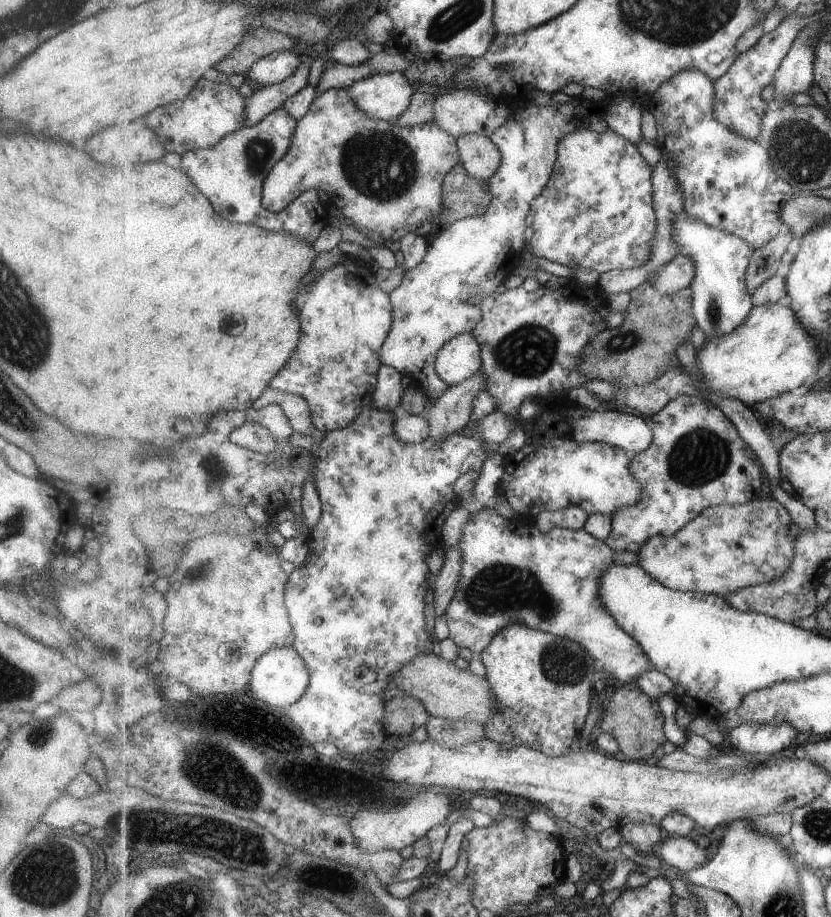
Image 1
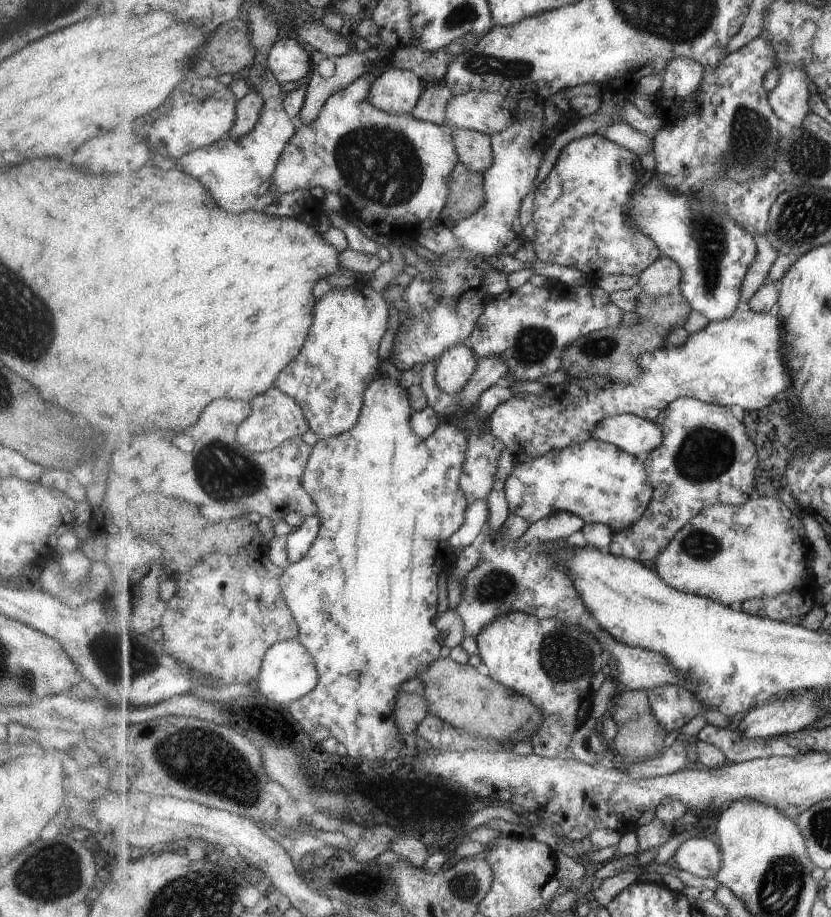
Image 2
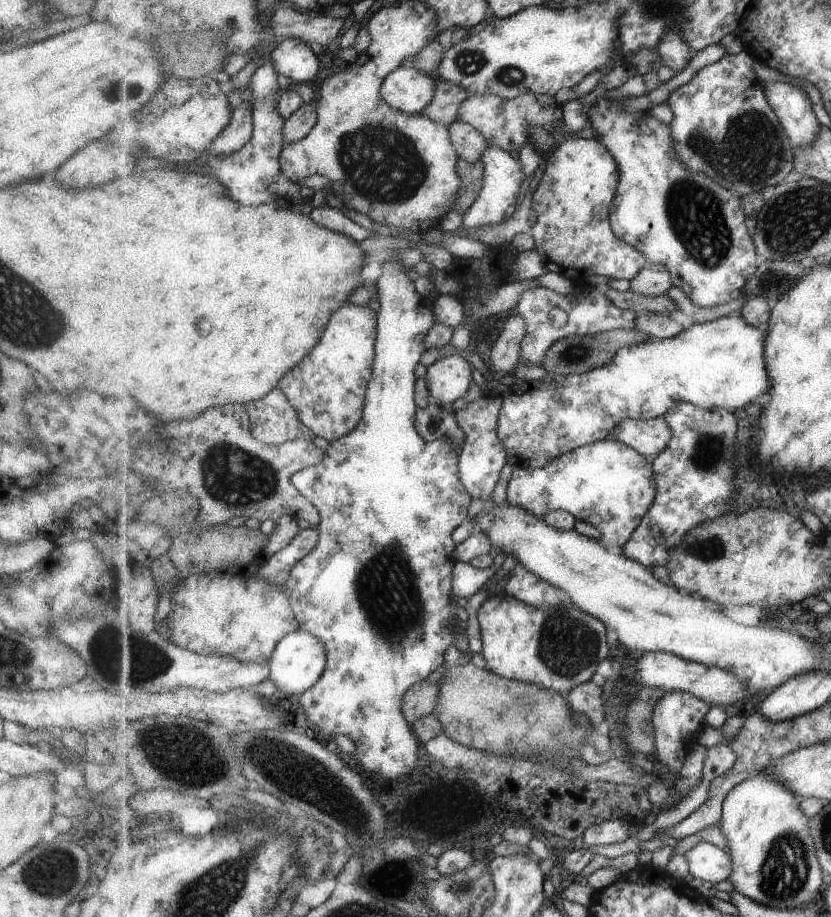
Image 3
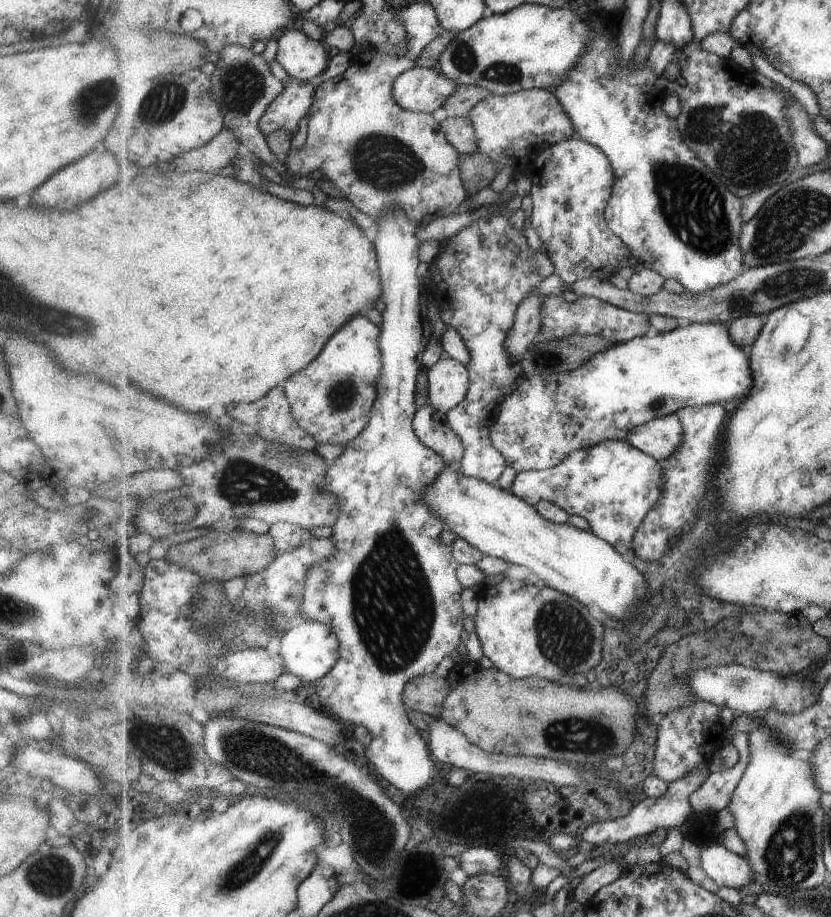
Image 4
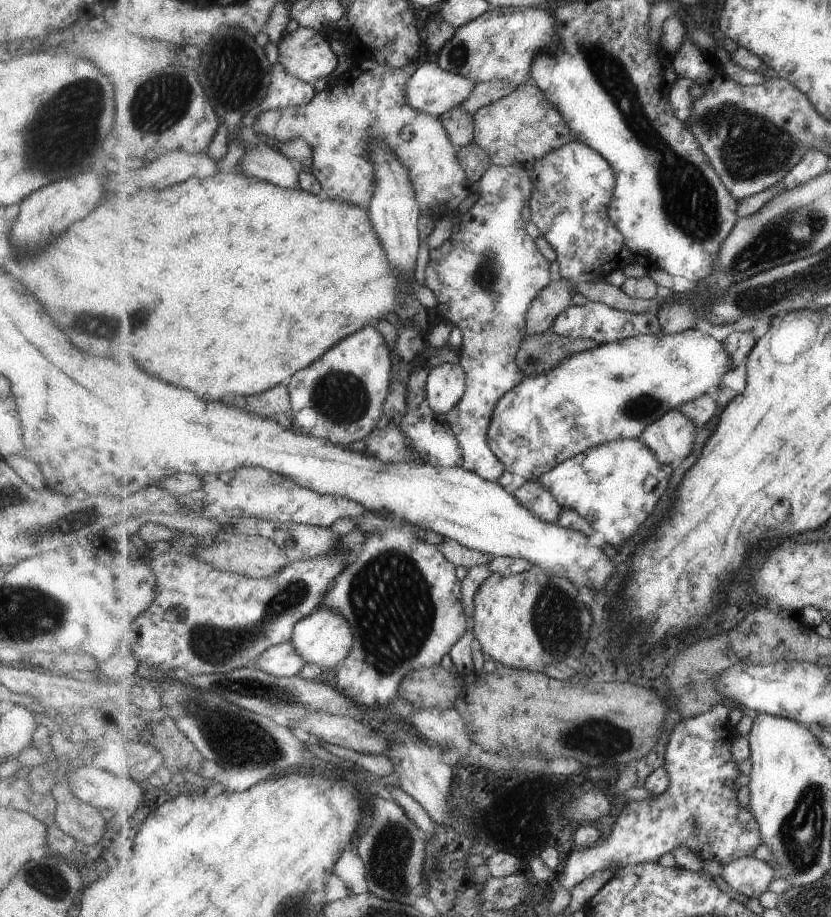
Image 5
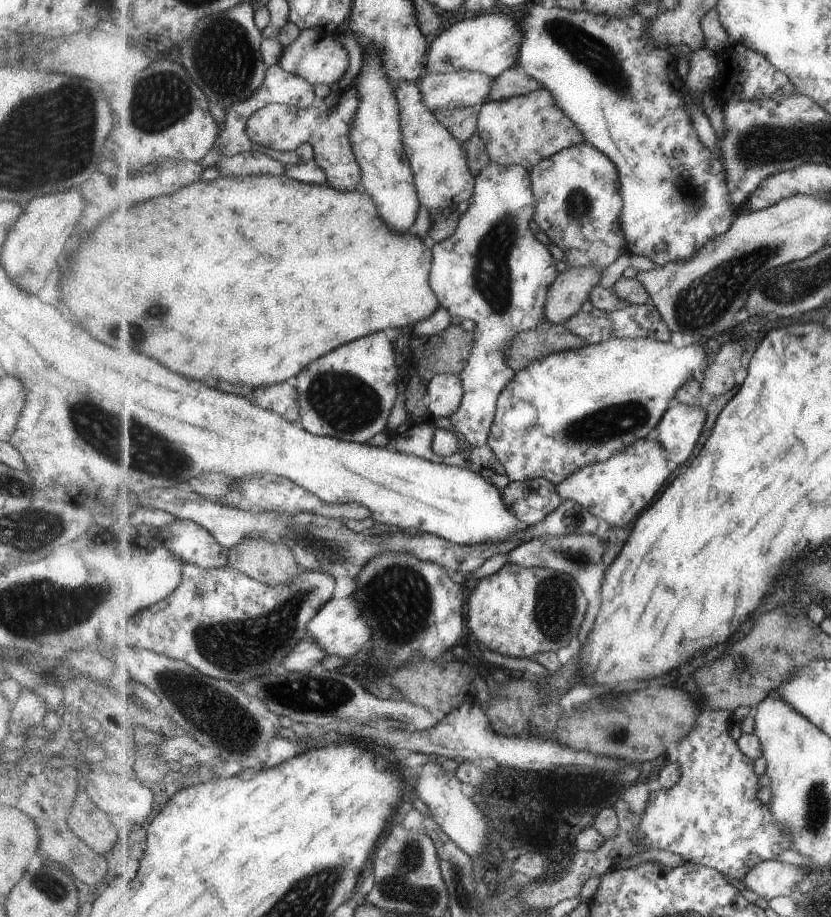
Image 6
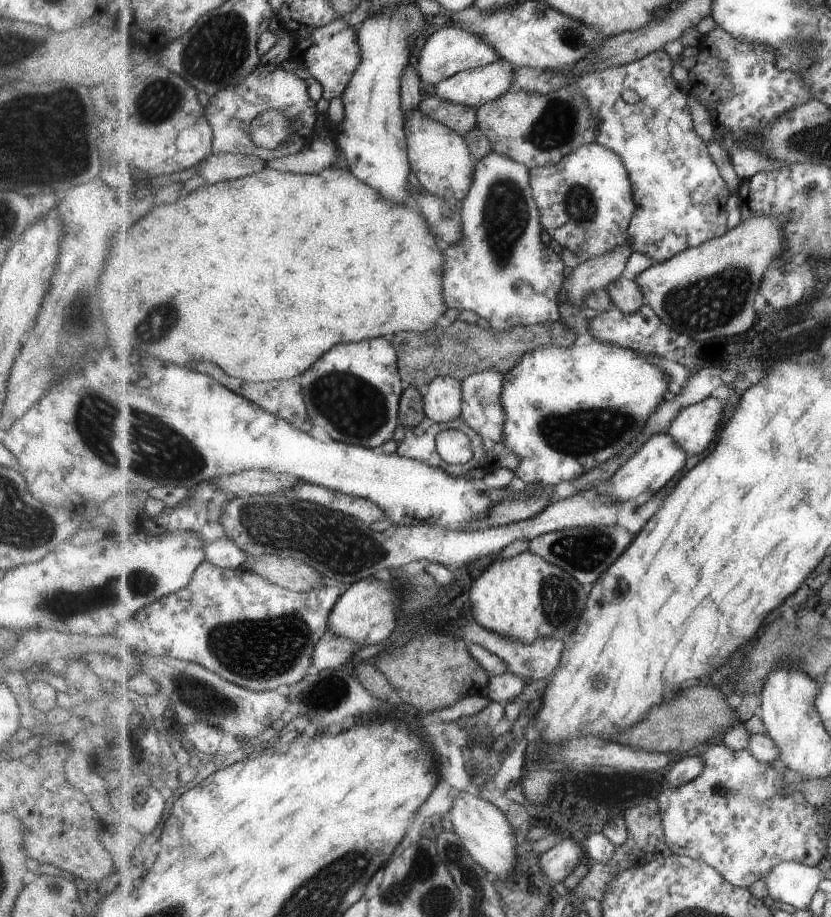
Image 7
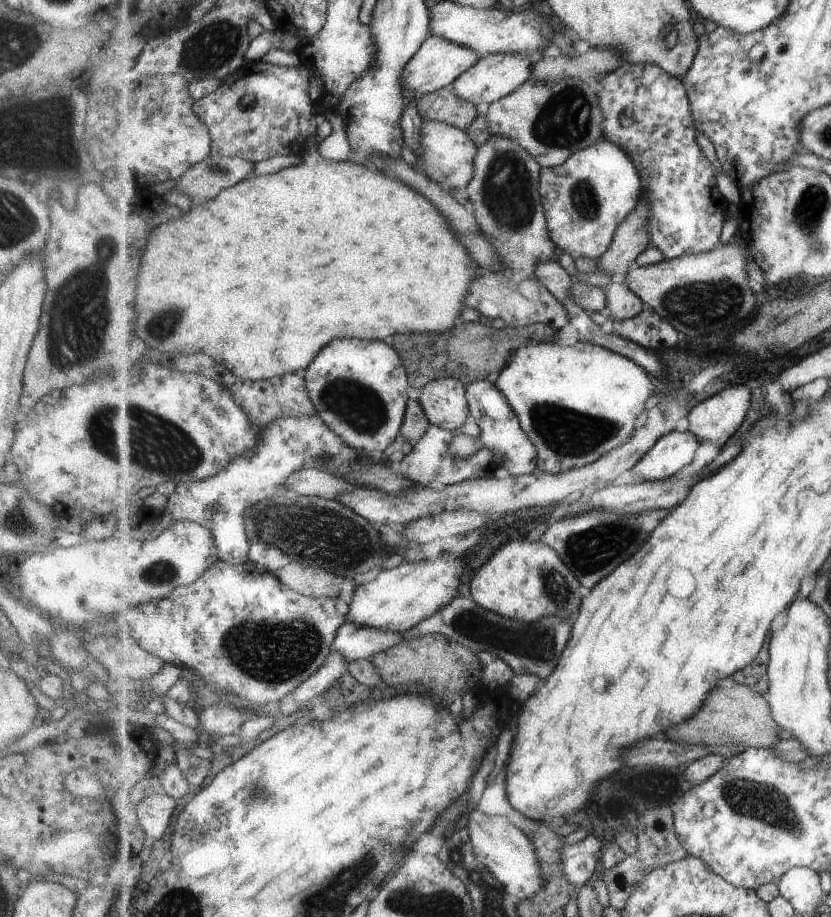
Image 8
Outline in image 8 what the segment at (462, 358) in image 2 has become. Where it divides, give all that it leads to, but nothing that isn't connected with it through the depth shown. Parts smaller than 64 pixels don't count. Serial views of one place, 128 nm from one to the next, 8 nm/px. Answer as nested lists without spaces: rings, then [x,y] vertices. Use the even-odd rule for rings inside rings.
[[[437,379],[421,389],[418,401],[431,425],[457,431],[472,418],[468,387],[459,380]]]

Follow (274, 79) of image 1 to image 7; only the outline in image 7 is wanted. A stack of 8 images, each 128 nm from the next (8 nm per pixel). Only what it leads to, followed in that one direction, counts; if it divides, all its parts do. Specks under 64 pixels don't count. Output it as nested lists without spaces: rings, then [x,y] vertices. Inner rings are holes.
[[[343,17],[318,28],[308,39],[301,39],[293,44],[289,54],[289,60],[296,63],[298,67],[305,68],[321,84],[322,96],[328,102],[342,97],[352,81],[353,74],[359,68],[361,59],[362,50],[358,30]]]

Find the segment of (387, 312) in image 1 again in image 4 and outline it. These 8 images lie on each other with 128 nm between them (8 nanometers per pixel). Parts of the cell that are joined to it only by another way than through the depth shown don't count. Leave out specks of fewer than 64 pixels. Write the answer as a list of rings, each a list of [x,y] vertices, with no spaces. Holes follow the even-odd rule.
[[[359,313],[331,337],[320,356],[307,368],[295,373],[281,385],[292,405],[292,413],[303,429],[316,438],[318,444],[346,445],[357,438],[370,425],[372,408],[377,398],[377,385],[383,368],[380,334],[382,328],[376,326],[365,314]]]

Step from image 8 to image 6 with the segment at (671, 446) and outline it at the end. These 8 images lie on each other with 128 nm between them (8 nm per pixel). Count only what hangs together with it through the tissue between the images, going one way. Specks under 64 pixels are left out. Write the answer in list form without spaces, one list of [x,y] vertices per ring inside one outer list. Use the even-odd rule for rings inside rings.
[[[641,439],[627,447],[623,452],[613,455],[613,458],[596,465],[589,465],[581,470],[575,471],[567,480],[558,484],[557,490],[564,500],[574,500],[583,505],[590,513],[598,516],[606,526],[617,526],[623,528],[627,526],[635,516],[644,513],[647,508],[655,502],[666,489],[671,478],[671,468],[669,468],[670,458],[663,448],[659,439]]]

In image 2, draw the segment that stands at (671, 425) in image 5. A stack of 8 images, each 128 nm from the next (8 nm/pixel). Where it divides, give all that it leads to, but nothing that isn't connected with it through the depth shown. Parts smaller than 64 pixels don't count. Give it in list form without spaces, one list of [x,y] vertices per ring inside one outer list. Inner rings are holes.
[[[629,413],[603,419],[594,430],[595,439],[621,447],[642,461],[661,446],[664,436],[656,421]]]

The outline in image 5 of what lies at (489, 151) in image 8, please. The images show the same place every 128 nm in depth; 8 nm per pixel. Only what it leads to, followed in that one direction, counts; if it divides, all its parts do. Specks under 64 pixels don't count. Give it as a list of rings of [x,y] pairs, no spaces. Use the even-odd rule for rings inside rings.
[[[493,165],[492,168],[484,174],[484,177],[476,184],[475,187],[477,198],[474,205],[465,214],[456,213],[456,215],[453,216],[454,229],[452,230],[450,237],[447,239],[447,242],[445,242],[445,244],[439,248],[429,250],[429,260],[424,270],[424,284],[436,294],[438,305],[435,308],[435,313],[437,317],[439,319],[452,322],[454,326],[458,326],[464,332],[464,341],[459,351],[461,357],[460,366],[463,367],[463,370],[468,376],[467,390],[456,408],[451,410],[451,412],[448,412],[448,414],[445,416],[448,423],[451,425],[453,432],[455,433],[461,448],[463,449],[463,467],[465,467],[465,470],[480,474],[484,479],[499,482],[500,478],[506,472],[506,468],[505,465],[500,461],[500,458],[496,457],[494,450],[489,446],[488,430],[496,410],[497,402],[500,401],[500,398],[504,394],[507,394],[509,391],[515,389],[517,385],[520,385],[521,382],[527,378],[526,374],[523,372],[523,370],[520,370],[520,367],[517,364],[516,354],[519,352],[521,343],[526,338],[526,331],[528,330],[527,315],[529,309],[531,308],[532,302],[540,296],[540,292],[545,287],[548,287],[553,282],[556,275],[551,273],[551,270],[549,270],[549,268],[551,268],[550,260],[545,258],[545,255],[541,252],[541,250],[539,250],[536,243],[536,238],[531,238],[531,236],[527,234],[527,230],[525,230],[525,220],[521,218],[523,210],[525,210],[527,206],[530,208],[533,196],[534,178],[530,172],[530,168],[526,166],[502,167],[499,165]]]

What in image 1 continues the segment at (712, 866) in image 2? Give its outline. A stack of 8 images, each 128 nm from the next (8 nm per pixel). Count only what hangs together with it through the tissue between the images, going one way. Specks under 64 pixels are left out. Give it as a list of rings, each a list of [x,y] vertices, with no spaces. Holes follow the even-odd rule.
[[[669,837],[657,850],[655,856],[667,865],[680,870],[693,870],[710,862],[709,850],[693,838]]]

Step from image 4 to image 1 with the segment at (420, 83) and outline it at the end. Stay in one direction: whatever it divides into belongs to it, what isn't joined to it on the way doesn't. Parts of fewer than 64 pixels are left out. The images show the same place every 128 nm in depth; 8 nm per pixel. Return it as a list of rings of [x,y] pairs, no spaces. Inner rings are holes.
[[[373,74],[369,78],[355,80],[346,88],[357,106],[369,118],[393,121],[409,109],[415,88],[405,74]]]

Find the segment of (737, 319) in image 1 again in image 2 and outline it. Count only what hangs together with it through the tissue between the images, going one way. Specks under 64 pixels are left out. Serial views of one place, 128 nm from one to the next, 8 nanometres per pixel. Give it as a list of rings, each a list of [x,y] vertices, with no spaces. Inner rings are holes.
[[[656,164],[651,170],[643,169],[638,180],[640,183],[630,192],[630,222],[642,229],[657,244],[662,256],[673,259],[682,268],[682,281],[679,290],[689,301],[693,310],[708,318],[708,322],[728,319],[743,307],[739,302],[743,280],[755,262],[759,250],[755,238],[744,226],[737,224],[732,216],[718,207],[718,200],[702,197],[703,186],[681,192],[670,187],[656,175]]]

